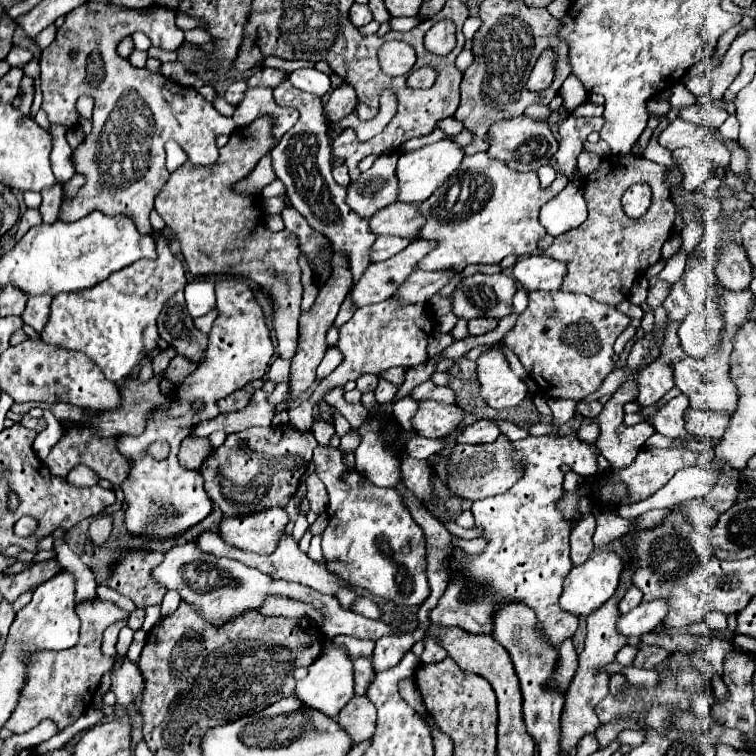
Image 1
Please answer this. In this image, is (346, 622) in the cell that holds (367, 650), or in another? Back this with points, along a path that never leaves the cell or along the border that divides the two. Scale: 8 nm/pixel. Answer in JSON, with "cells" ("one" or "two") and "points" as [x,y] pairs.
{"cells":"two","points":[[333,638],[338,635],[347,635],[356,637],[356,639],[370,640],[375,642]]}

